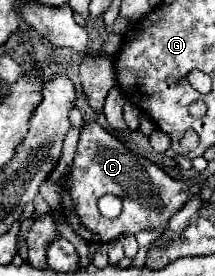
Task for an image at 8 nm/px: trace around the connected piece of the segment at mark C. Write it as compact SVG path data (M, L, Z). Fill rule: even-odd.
M95 122L83 126L71 178L61 188L65 220L71 224L77 236L95 244L117 240L121 234L135 234L157 228L165 230L169 218L175 216L189 198L191 192L185 182L173 180L151 160L133 154L113 134ZM105 194L113 194L123 200L123 210L115 220L103 218L97 210L97 200Z

